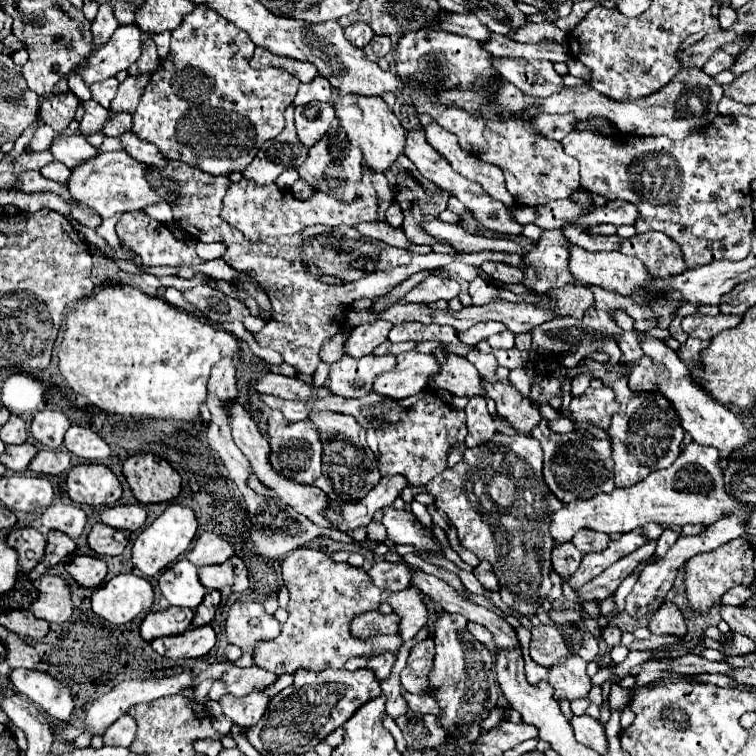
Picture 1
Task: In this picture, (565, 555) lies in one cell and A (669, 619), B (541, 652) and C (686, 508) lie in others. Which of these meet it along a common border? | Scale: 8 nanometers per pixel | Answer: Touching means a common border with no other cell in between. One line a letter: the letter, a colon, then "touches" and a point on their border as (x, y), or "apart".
A: apart
B: apart
C: touches (562, 542)

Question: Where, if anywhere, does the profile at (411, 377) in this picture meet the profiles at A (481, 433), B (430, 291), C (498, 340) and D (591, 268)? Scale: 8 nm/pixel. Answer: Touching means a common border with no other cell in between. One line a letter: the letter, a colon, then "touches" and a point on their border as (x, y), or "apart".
A: apart
B: apart
C: apart
D: apart

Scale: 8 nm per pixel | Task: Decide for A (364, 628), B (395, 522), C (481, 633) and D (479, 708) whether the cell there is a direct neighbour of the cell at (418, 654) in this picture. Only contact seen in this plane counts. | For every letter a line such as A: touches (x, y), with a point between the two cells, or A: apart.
A: apart
B: apart
C: apart
D: touches (432, 664)

